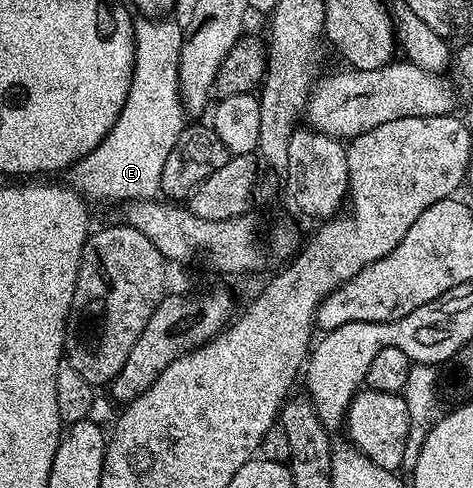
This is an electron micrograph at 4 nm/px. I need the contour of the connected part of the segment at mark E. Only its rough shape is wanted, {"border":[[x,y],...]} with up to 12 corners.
{"border":[[133,25],[133,80],[115,125],[72,164],[71,188],[157,199],[187,126],[183,27]]}

